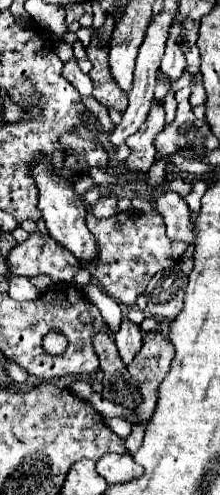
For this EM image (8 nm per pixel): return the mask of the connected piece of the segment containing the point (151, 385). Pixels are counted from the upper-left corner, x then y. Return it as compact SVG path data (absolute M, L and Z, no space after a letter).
M156 331L148 333L142 351L134 357L134 361L128 367L128 373L142 395L142 403L134 409L134 413L144 425L152 419L158 401L156 389L162 383L162 379L168 375L172 357L174 349L170 347L170 343L166 343L166 335Z

